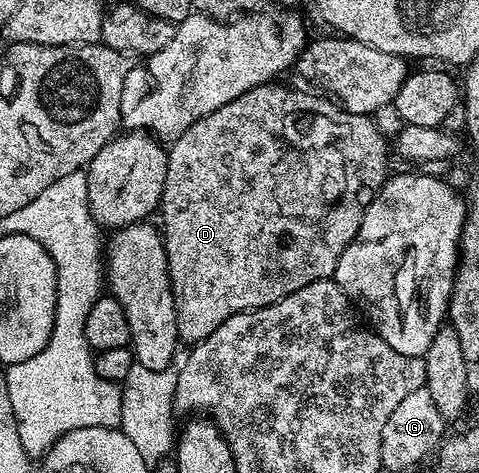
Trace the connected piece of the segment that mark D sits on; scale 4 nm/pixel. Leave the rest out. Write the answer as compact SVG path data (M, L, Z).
M281 82L260 84L247 90L247 94L239 94L239 98L227 102L227 106L219 106L219 110L199 118L199 122L195 122L192 128L168 145L167 182L163 186L159 217L161 216L160 227L163 229L165 253L169 263L173 301L177 307L177 334L184 343L186 340L186 345L192 346L207 339L220 324L227 322L227 318L235 314L271 306L295 294L295 290L303 290L303 286L311 282L330 279L335 266L339 266L339 258L355 238L367 206L377 197L377 191L384 186L390 175L391 148L390 145L389 148L385 145L387 137L377 129L372 115L360 116L348 112L343 106L333 104L328 104L325 100L301 100L299 93L285 92Z

